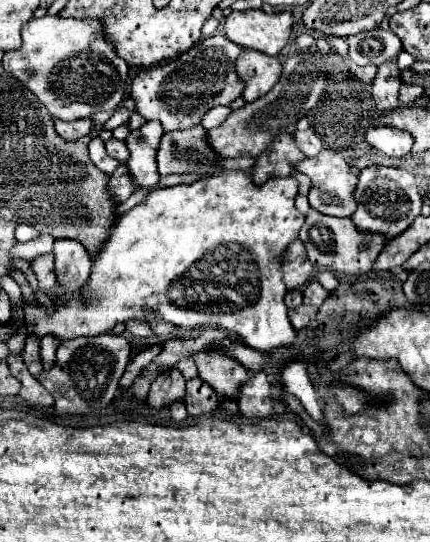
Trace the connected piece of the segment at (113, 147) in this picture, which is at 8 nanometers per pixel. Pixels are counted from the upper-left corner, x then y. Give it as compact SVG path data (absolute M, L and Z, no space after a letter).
M117 138L105 140L105 150L107 150L109 156L117 158L121 164L127 162L127 158L129 158L129 150L127 150L127 146L125 146L123 140L117 140Z

